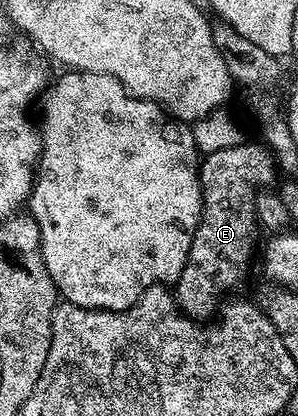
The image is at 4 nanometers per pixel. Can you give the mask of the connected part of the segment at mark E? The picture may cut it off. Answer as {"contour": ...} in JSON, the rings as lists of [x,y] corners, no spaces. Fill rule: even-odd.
{"contour":[[[245,141],[242,145],[234,145],[234,149],[218,149],[218,153],[204,155],[199,160],[200,192],[204,198],[204,207],[200,210],[198,229],[190,245],[188,260],[180,278],[174,284],[176,305],[191,319],[204,321],[215,316],[222,300],[232,293],[227,291],[234,290],[248,275],[248,254],[252,251],[252,242],[256,239],[256,231],[258,232],[258,222],[254,212],[255,195],[261,189],[271,188],[277,182],[276,175],[278,176],[275,155],[264,146],[263,142],[255,142]]]}

